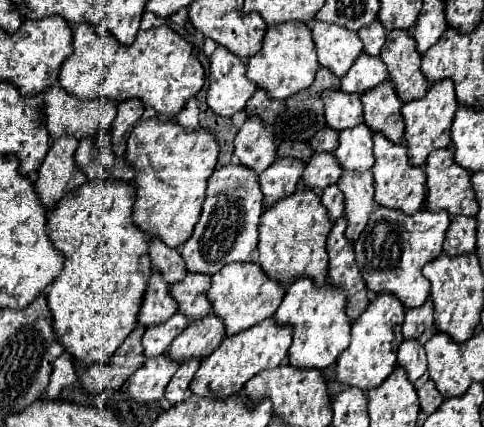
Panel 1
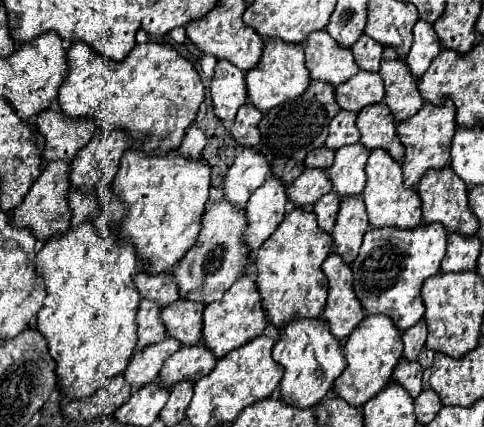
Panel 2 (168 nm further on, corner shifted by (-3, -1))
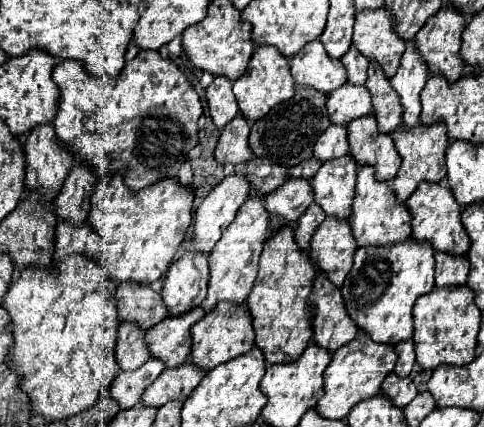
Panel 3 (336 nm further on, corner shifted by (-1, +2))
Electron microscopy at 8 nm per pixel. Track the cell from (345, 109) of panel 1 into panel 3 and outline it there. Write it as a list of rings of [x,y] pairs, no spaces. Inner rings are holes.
[[[331,125],[315,143],[313,157],[319,161],[329,161],[341,155],[349,153],[349,141],[347,141],[347,129],[341,125]]]

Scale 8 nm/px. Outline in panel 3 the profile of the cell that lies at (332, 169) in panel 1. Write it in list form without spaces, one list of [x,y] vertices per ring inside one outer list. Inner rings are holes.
[[[287,179],[285,185],[265,197],[265,203],[269,213],[277,213],[287,223],[293,223],[313,203],[313,189],[309,189],[307,179]]]

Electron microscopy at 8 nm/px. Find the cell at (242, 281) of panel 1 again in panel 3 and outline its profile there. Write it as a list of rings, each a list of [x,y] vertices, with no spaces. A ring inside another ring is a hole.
[[[221,301],[221,305],[213,309],[213,313],[207,313],[199,323],[195,323],[191,327],[191,335],[193,363],[205,371],[243,355],[253,347],[253,325],[249,325],[249,313],[245,313],[245,305],[225,305],[225,301]]]

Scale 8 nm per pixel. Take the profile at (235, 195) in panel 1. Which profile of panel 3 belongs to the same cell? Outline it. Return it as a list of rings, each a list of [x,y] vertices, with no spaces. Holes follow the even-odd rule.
[[[193,249],[185,251],[177,261],[171,263],[161,291],[169,315],[179,315],[201,305],[209,283],[207,263],[209,253],[195,253]]]

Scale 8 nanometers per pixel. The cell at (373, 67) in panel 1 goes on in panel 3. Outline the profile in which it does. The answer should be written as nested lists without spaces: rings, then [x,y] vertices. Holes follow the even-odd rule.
[[[341,85],[327,95],[327,111],[331,123],[349,125],[349,121],[371,113],[371,97],[363,85]]]

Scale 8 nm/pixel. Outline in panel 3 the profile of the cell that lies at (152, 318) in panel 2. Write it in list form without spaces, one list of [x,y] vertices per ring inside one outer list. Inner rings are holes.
[[[119,325],[115,357],[123,371],[141,367],[151,357],[145,345],[145,329],[137,329],[137,325]]]

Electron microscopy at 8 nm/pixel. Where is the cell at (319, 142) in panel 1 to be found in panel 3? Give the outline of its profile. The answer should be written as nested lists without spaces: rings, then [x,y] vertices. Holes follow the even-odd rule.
[[[315,157],[311,159],[305,159],[303,163],[297,163],[295,167],[289,169],[289,177],[305,177],[305,179],[311,179],[317,169],[321,167],[321,161],[315,161]]]

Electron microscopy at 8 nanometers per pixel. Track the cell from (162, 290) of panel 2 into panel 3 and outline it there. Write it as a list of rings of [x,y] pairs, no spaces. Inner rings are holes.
[[[119,283],[115,297],[121,321],[137,321],[143,329],[149,329],[167,317],[161,295],[149,285]]]

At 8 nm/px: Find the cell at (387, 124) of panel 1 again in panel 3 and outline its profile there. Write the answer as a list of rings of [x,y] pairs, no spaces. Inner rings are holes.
[[[357,117],[347,125],[351,155],[359,165],[373,165],[379,179],[393,179],[399,171],[401,155],[393,147],[391,135],[377,133],[377,119]]]

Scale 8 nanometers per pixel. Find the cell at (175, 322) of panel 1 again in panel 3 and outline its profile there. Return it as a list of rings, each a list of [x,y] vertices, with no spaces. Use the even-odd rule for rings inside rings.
[[[151,357],[143,367],[135,371],[119,371],[111,383],[111,397],[119,403],[121,409],[129,409],[141,401],[143,389],[155,381],[155,377],[165,369],[163,361]]]

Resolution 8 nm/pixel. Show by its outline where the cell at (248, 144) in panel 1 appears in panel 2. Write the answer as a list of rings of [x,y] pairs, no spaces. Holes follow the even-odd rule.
[[[239,148],[233,166],[227,170],[223,180],[223,198],[235,208],[243,210],[249,196],[269,176],[267,158],[255,148]]]

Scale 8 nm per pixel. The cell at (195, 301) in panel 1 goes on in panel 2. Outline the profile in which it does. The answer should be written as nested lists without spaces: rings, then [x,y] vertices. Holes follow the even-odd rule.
[[[177,300],[171,308],[163,308],[161,320],[165,332],[179,340],[181,346],[195,346],[201,342],[201,316],[203,304],[187,304],[187,300]]]

